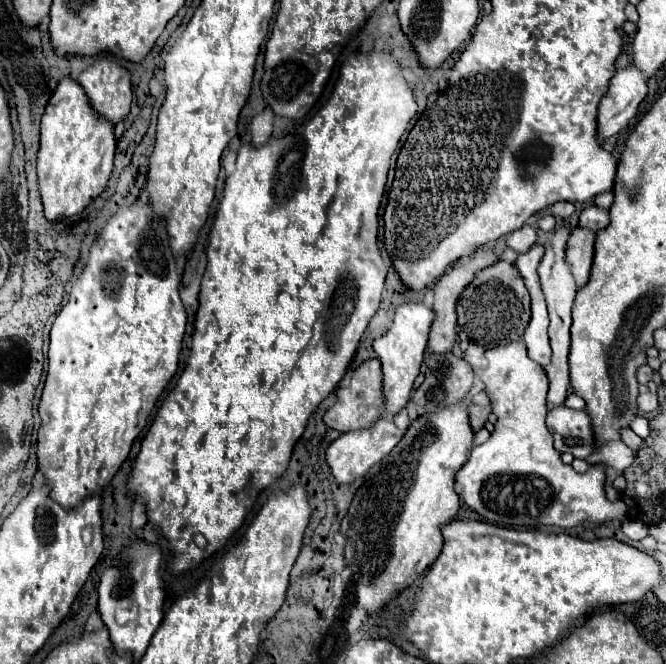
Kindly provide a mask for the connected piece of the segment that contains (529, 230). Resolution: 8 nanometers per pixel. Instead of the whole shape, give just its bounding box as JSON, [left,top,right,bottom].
[507,226,537,252]

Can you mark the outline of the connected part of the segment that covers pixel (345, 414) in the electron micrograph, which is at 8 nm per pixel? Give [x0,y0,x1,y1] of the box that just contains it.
[323,358,383,432]

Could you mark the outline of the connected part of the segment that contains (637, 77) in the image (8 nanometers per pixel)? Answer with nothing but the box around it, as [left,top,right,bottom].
[597,64,647,142]

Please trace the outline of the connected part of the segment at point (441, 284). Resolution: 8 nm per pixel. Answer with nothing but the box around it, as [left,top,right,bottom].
[429,250,497,354]

